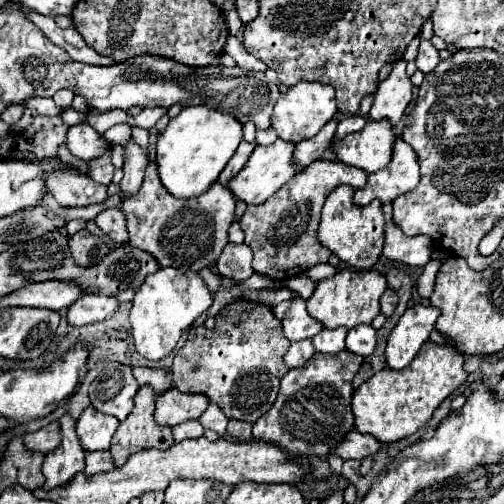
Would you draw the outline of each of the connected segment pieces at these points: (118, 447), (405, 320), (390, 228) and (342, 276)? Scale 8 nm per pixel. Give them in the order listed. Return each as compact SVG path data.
M138 389L132 413L120 423L116 437L112 439L110 453L116 467L122 467L130 455L142 449L168 449L174 445L172 429L160 427L154 421L154 399L152 389Z
M414 305L406 309L386 343L386 361L390 369L404 369L416 357L420 347L428 341L438 317L440 309L432 305Z
M386 223L386 241L382 255L388 261L398 261L410 267L424 267L430 261L432 241L428 237L408 237L402 229L394 223Z
M342 269L330 279L322 279L314 291L314 295L306 301L308 313L316 321L320 321L326 329L346 327L352 329L362 323L372 323L372 319L380 313L380 297L386 291L386 279L378 271L356 271Z

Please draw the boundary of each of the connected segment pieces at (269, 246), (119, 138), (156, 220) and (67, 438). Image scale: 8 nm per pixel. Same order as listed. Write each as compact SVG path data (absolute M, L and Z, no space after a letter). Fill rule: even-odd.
M314 161L308 165L308 169L296 173L294 179L280 187L266 203L246 207L246 213L240 219L240 227L246 235L244 243L254 251L252 267L256 273L274 281L286 281L318 263L328 263L332 251L318 239L320 211L328 193L340 183L362 189L366 185L366 173L336 161Z
M128 123L114 125L114 127L110 127L110 129L104 133L104 137L106 137L112 145L114 145L114 143L122 145L122 141L128 141L131 137L131 126Z
M150 161L142 187L136 195L126 195L118 185L108 187L108 195L120 195L120 207L128 219L130 245L150 253L160 267L178 267L198 273L210 267L220 257L224 245L228 243L228 227L234 221L234 195L220 183L210 185L198 197L178 199L172 197L160 183L156 163Z
M64 415L60 419L62 445L60 445L60 449L48 453L46 459L44 459L44 465L42 465L42 473L46 477L44 489L54 489L54 487L68 485L74 479L74 475L84 471L86 451L82 449L80 439L76 437L74 423L76 421L70 415Z

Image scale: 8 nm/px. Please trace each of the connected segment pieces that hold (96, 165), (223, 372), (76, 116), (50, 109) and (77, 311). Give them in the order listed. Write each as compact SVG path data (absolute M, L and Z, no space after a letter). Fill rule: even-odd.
M110 149L104 153L104 157L100 157L96 161L90 161L88 165L90 165L90 177L96 183L102 183L102 185L110 185L112 183L114 165L110 163Z
M238 299L216 315L216 327L194 327L182 349L174 355L172 375L182 393L202 393L216 403L228 419L254 423L270 411L276 401L280 379L286 375L284 353L290 341L282 333L282 323L264 303Z
M66 109L66 111L60 115L60 119L62 119L64 123L68 123L68 125L80 125L80 123L84 123L86 113L80 113L80 111L76 111L76 109Z
M32 97L24 105L36 107L40 115L60 115L60 111L64 111L64 107L58 107L50 97Z
M82 295L78 301L74 301L68 307L66 319L70 325L90 325L96 321L104 321L106 317L112 317L112 313L118 309L116 297L106 295Z

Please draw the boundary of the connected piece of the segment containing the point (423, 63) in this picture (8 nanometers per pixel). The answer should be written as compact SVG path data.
M422 41L420 43L420 53L416 57L416 65L422 73L430 73L436 69L436 65L440 63L440 55L438 55L438 49L430 43L430 41Z

